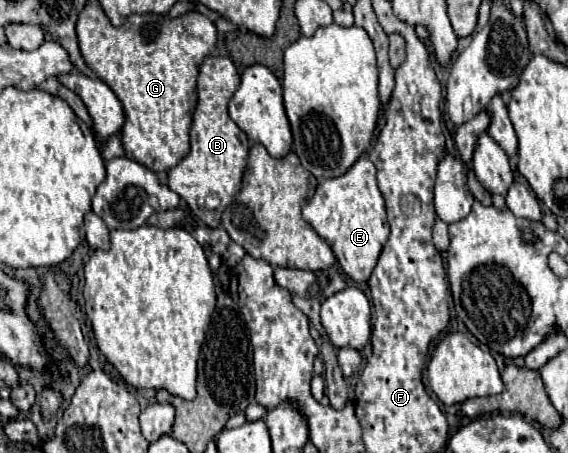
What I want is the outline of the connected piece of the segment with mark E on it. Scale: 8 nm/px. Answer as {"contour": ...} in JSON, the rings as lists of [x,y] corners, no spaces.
{"contour":[[[360,156],[346,174],[320,182],[314,196],[304,204],[302,216],[330,244],[342,270],[354,282],[366,282],[370,278],[390,232],[384,198],[376,184],[376,166],[370,158]]]}

